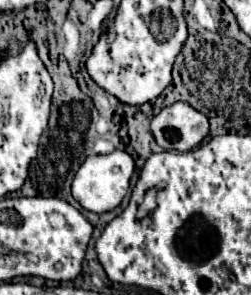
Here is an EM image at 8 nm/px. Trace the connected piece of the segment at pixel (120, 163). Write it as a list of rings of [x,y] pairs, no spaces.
[[[116,149],[114,153],[108,155],[90,155],[82,163],[82,167],[76,171],[74,181],[72,181],[72,197],[92,213],[104,213],[116,209],[130,185],[130,177],[134,173],[134,161],[126,151]]]

